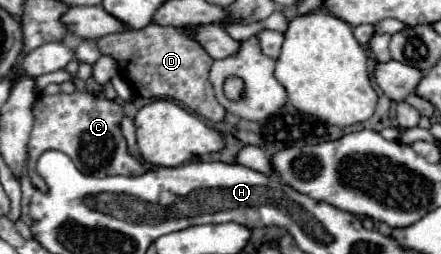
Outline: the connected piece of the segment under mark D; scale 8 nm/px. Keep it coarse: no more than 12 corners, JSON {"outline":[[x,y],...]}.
{"outline":[[148,24],[98,38],[122,78],[224,120],[212,58],[184,28]]}

